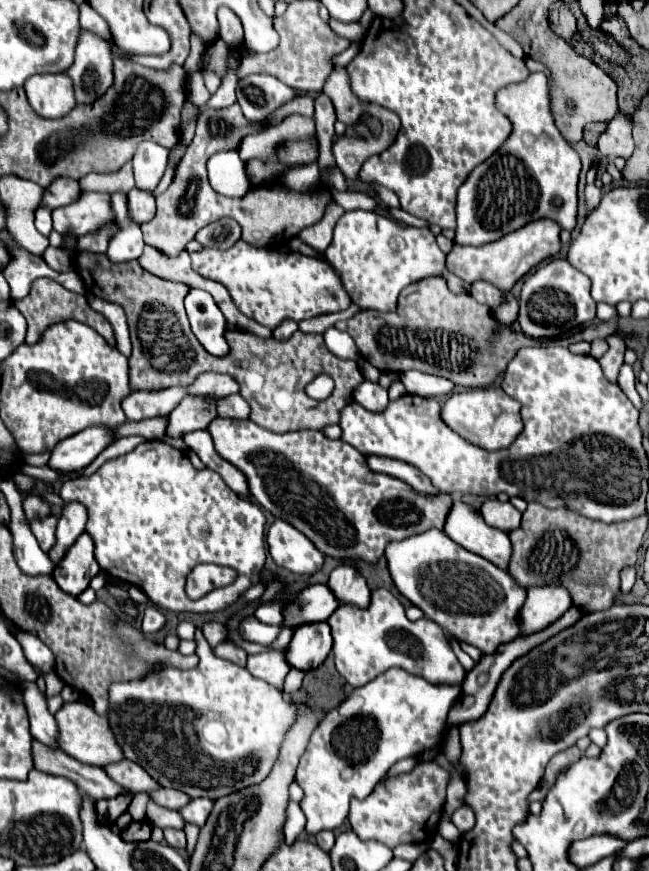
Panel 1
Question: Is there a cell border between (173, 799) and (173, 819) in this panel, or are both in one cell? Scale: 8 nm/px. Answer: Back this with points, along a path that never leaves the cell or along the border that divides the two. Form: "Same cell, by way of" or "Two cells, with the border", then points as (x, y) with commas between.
Two cells, with the border (150, 797), (153, 797), (155, 799), (155, 802), (158, 802), (161, 806), (164, 806), (169, 810), (176, 810), (177, 812), (180, 812)

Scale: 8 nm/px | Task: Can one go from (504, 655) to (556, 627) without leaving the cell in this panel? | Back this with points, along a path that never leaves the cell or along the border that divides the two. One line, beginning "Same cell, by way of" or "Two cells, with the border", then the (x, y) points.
Same cell, by way of (530, 641)

